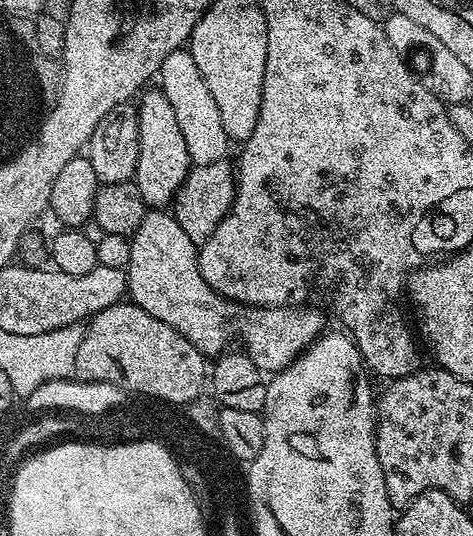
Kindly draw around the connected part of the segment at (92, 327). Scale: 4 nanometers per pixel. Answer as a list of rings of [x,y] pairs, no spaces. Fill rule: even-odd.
[[[121,301],[87,320],[82,345],[78,345],[75,378],[85,383],[111,380],[188,403],[194,399],[192,395],[200,386],[200,374],[205,368],[206,356],[182,333],[166,325],[166,321],[150,317],[137,303]]]

